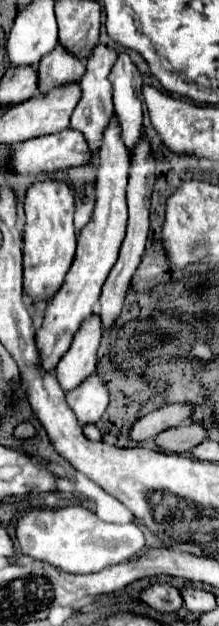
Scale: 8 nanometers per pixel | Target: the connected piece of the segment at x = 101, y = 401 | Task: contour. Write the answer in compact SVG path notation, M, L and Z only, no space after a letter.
M94 374L90 376L88 384L82 384L82 388L78 388L78 392L70 392L70 396L66 396L66 402L74 410L80 426L96 424L108 406L108 390Z

